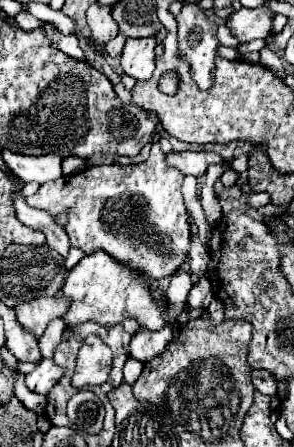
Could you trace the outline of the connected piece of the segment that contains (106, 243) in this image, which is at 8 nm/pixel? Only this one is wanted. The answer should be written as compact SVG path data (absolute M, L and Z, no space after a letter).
M153 143L151 155L141 165L99 165L89 167L81 173L75 173L71 177L61 177L57 181L45 183L39 187L39 191L27 199L31 207L45 209L47 213L56 216L65 213L67 225L65 231L69 235L71 247L81 249L85 255L93 253L95 249L103 249L115 259L131 265L133 269L145 273L151 279L161 279L167 275L173 275L179 267L187 265L187 251L189 251L189 239L191 239L191 227L187 221L187 213L183 207L183 195L181 195L181 183L183 173L175 167L165 163L165 153L161 151L159 143Z

